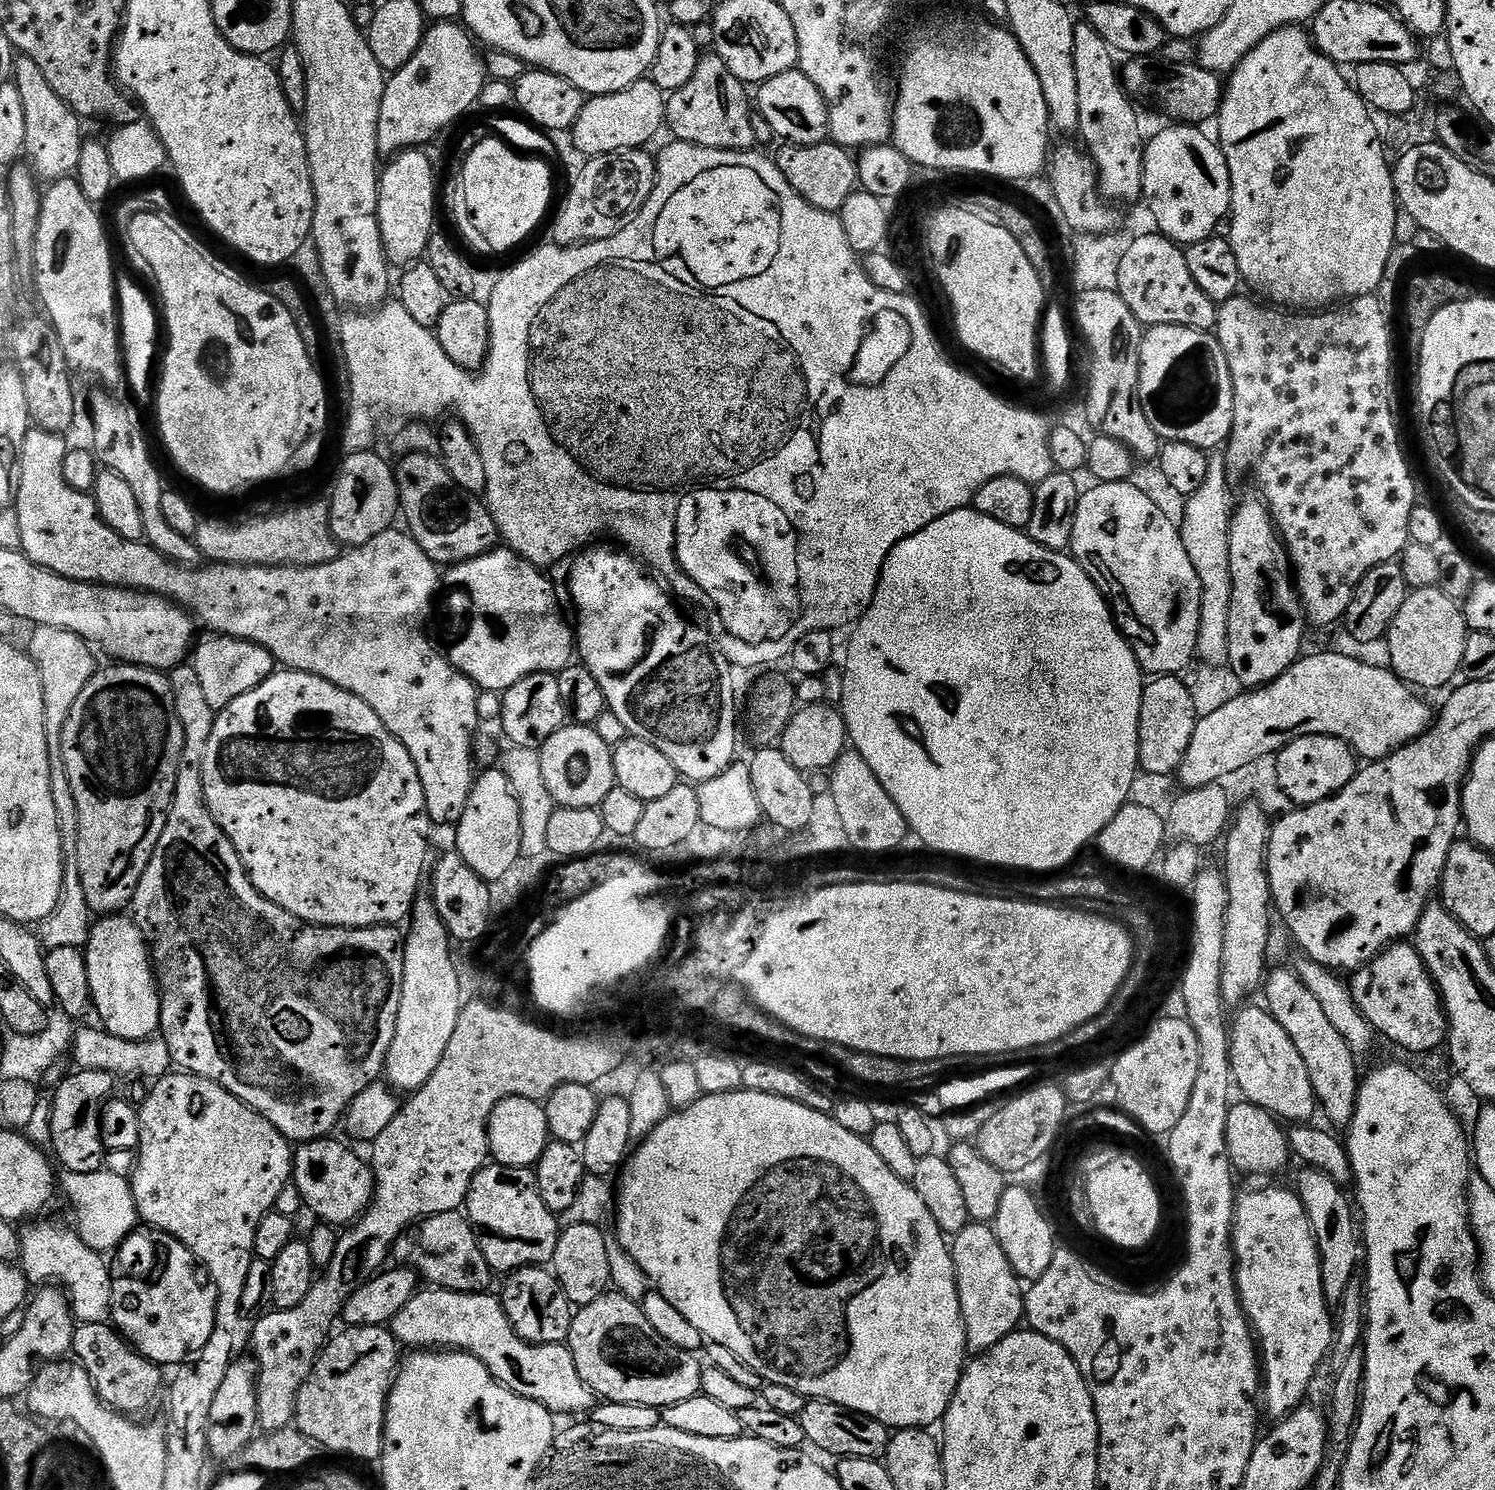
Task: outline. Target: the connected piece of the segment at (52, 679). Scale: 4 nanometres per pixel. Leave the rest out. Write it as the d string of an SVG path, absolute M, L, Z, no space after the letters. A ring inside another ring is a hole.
M37 627L32 641L26 644L26 651L36 664L44 695L44 721L49 741L59 741L60 731L70 714L70 706L82 694L86 682L98 670L98 663L92 657L93 649L88 641L78 634L57 628ZM92 651L92 652L91 652Z

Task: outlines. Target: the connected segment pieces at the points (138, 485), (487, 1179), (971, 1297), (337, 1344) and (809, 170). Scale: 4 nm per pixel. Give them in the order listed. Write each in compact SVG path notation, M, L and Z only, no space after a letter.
M96 396L92 400L92 444L97 461L107 471L117 472L134 492L138 510L142 512L142 530L147 544L176 564L199 565L202 560L200 547L189 537L178 534L178 530L174 530L174 526L170 526L162 514L161 500L166 484L160 481L160 472L155 462L148 457L148 444L143 434L136 429L131 414L108 396Z
M492 1162L480 1169L472 1180L466 1201L468 1223L477 1229L476 1241L480 1243L482 1254L492 1268L493 1273L511 1274L517 1270L528 1270L533 1266L548 1266L552 1263L552 1255L558 1246L561 1225L556 1225L557 1213L551 1212L542 1202L540 1192L536 1188L536 1178L531 1168L504 1168Z
M970 1222L966 1230L954 1237L950 1247L968 1350L973 1357L978 1357L1021 1327L1025 1289L1006 1258L1006 1250L1002 1250L1002 1242L998 1242L995 1227L984 1222Z
M352 1326L344 1331L348 1332L342 1333L341 1336L333 1335L324 1345L324 1351L301 1386L296 1399L294 1424L307 1440L321 1449L329 1448L340 1456L353 1456L356 1460L376 1462L384 1452L384 1415L388 1409L388 1395L392 1393L396 1373L402 1364L401 1349L387 1327Z
M825 142L823 144L789 144L785 143L774 153L774 159L778 170L798 190L810 206L818 210L839 213L840 207L850 198L853 192L857 191L860 179L856 169L857 157L849 149L840 144Z

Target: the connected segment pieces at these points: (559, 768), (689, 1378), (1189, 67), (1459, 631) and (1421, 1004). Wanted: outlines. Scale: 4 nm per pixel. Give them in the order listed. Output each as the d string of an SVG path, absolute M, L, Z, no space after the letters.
M569 723L560 728L539 749L542 762L542 778L561 808L599 809L606 794L617 787L612 761L612 749L598 738L595 727L587 724Z
M605 1294L594 1302L583 1305L573 1315L570 1334L566 1341L569 1350L574 1354L574 1366L578 1366L578 1374L588 1389L596 1393L601 1401L610 1404L633 1404L647 1408L672 1408L678 1402L686 1402L690 1398L701 1395L700 1374L702 1364L690 1352L683 1352L670 1342L666 1342L650 1326L643 1307L637 1301L619 1294Z
M1132 58L1127 61L1122 68L1122 85L1128 96L1140 100L1153 100L1166 115L1169 121L1193 126L1204 126L1207 120L1215 121L1220 115L1220 107L1224 101L1225 81L1221 73L1211 72L1200 67L1199 63L1194 64L1165 64L1157 62L1152 58Z
M1439 587L1415 589L1406 598L1402 610L1398 610L1386 637L1388 656L1392 659L1390 667L1413 689L1447 689L1453 683L1451 680L1461 675L1462 654L1466 654L1469 631L1457 601L1451 600Z
M1397 942L1384 949L1373 958L1365 968L1357 968L1350 976L1352 1000L1358 1010L1368 1019L1377 1033L1388 1040L1393 1040L1400 1048L1408 1052L1432 1052L1435 1048L1443 1049L1448 1038L1448 1016L1444 1013L1444 1003L1440 1001L1440 991L1432 981L1427 966L1422 962L1415 947L1408 942Z

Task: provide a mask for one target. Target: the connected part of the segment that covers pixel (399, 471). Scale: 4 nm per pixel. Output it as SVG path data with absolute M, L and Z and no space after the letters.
M426 453L401 455L395 461L394 471L396 473L396 485L400 491L402 520L408 523L406 525L407 531L416 539L418 546L422 546L424 553L437 566L461 564L467 560L478 558L483 552L490 552L497 547L496 523L488 510L487 503L480 498L470 499L469 493L462 491L458 482L454 482L454 478L450 478L443 460Z

